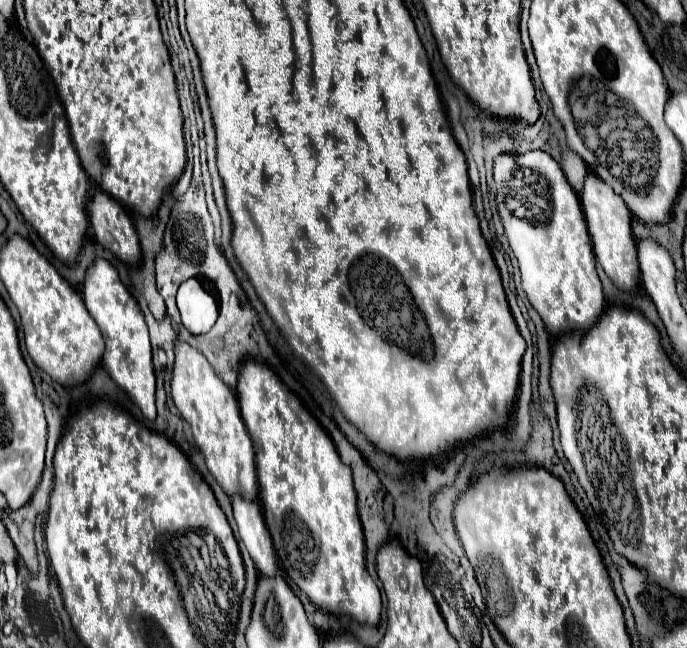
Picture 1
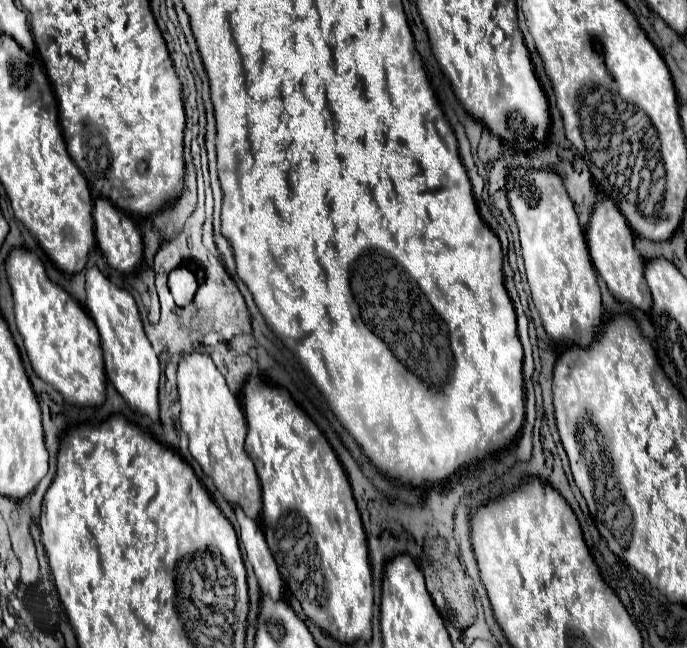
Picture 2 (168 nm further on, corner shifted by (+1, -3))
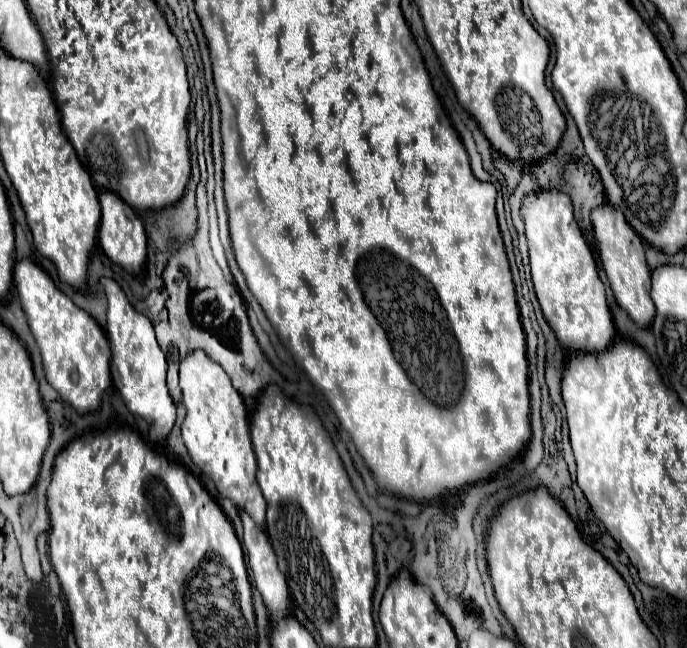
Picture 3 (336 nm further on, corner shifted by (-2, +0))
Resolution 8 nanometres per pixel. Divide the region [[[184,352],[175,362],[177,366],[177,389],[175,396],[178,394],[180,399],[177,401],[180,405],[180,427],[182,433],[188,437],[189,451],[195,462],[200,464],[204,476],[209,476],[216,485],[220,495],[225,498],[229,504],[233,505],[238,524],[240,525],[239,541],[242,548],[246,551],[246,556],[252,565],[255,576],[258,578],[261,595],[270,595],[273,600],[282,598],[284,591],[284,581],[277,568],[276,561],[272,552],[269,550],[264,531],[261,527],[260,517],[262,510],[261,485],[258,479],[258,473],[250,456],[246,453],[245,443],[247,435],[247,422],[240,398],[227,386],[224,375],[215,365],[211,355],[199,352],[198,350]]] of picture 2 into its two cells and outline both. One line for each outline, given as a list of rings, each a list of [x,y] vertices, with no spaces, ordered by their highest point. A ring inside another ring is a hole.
[[[198,350],[184,352],[175,362],[177,366],[177,389],[175,396],[178,394],[180,399],[177,401],[180,405],[180,427],[182,433],[188,437],[189,451],[195,462],[200,464],[204,476],[209,476],[216,485],[220,495],[225,498],[231,505],[241,506],[246,516],[252,520],[260,520],[262,510],[261,485],[258,479],[258,473],[250,456],[246,453],[245,443],[247,435],[247,422],[240,398],[227,386],[224,375],[215,365],[211,355],[199,352]]]
[[[233,505],[240,525],[239,541],[258,578],[261,595],[270,595],[273,600],[282,598],[284,581],[269,550],[260,520],[246,516],[241,506]]]

